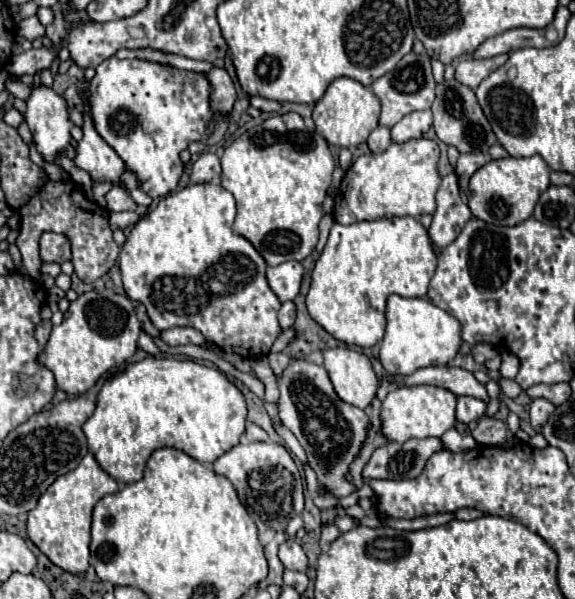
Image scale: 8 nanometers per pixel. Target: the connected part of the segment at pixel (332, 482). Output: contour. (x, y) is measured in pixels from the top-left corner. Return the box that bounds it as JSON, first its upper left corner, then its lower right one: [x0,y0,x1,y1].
[277,360,369,496]

